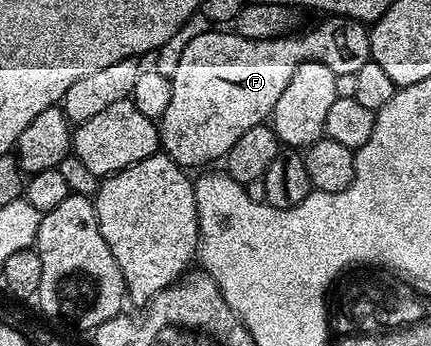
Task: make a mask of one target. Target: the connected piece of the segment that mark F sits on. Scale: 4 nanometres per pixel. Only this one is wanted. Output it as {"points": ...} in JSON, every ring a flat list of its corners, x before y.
{"points":[[345,17,323,20,311,31,281,39,245,39,230,29,211,29,192,37,172,76,172,101,160,120,161,150,187,169,217,164,248,129,263,126,273,116,280,93,309,59,328,65,335,75,356,73,360,65,371,62,370,32,365,26]]}

